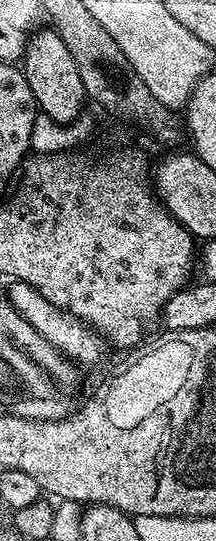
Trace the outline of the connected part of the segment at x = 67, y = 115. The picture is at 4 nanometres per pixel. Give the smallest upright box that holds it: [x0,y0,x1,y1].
[23,27,87,125]

